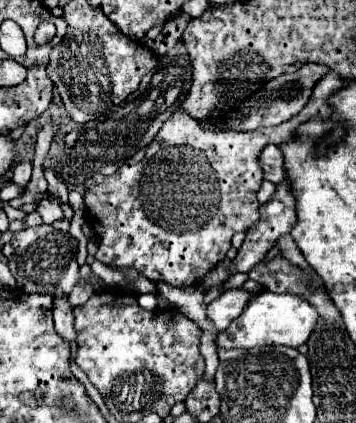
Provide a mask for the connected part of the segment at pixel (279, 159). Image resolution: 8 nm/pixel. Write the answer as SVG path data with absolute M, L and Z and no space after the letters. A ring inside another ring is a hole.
M267 145L259 153L259 165L263 169L263 177L271 183L279 183L285 179L283 169L283 153L277 149L277 145Z

